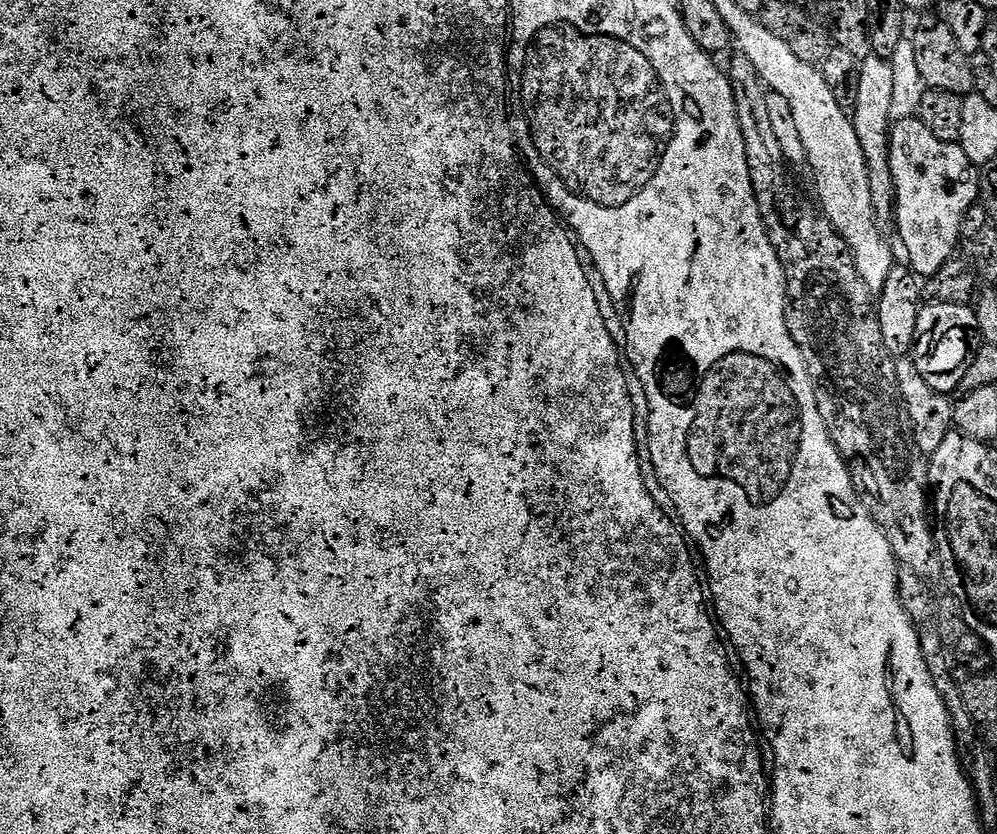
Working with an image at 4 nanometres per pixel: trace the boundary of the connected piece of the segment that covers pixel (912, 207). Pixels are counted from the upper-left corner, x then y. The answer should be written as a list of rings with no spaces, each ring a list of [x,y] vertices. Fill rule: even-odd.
[[[900,118],[891,125],[889,164],[895,188],[894,227],[900,231],[912,272],[929,278],[957,255],[964,216],[981,199],[981,169],[966,158],[959,143],[934,138],[918,118]]]

